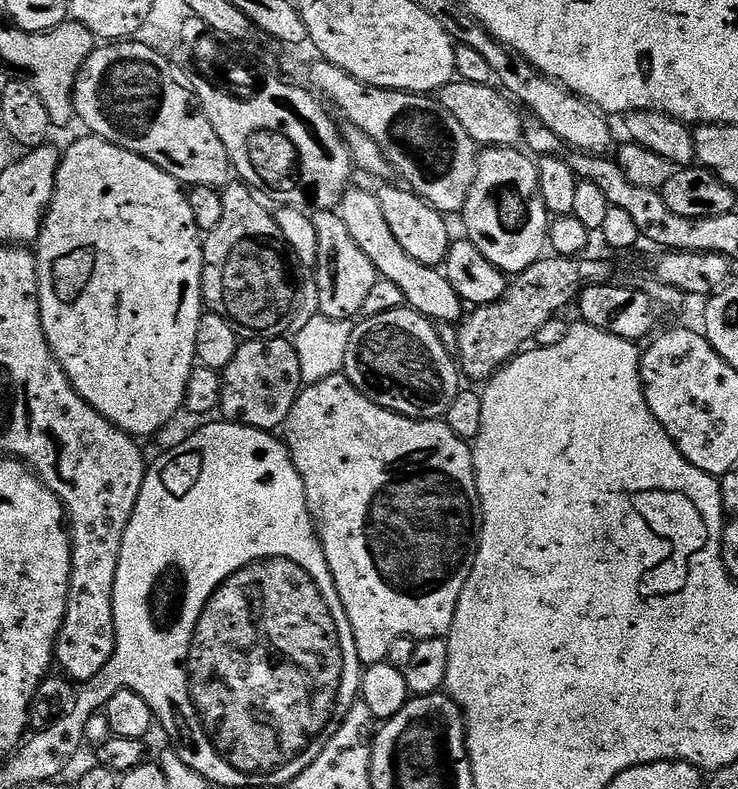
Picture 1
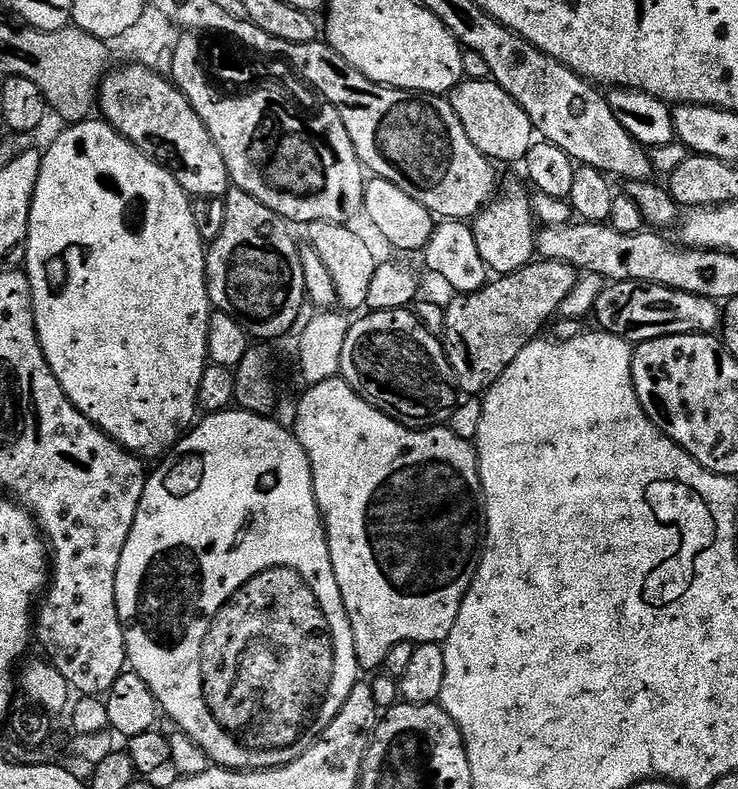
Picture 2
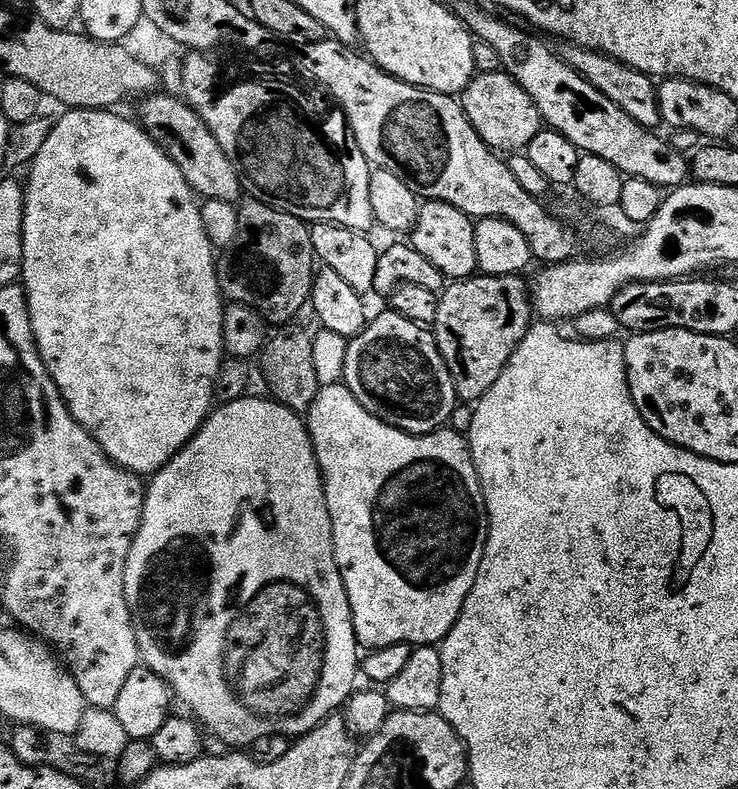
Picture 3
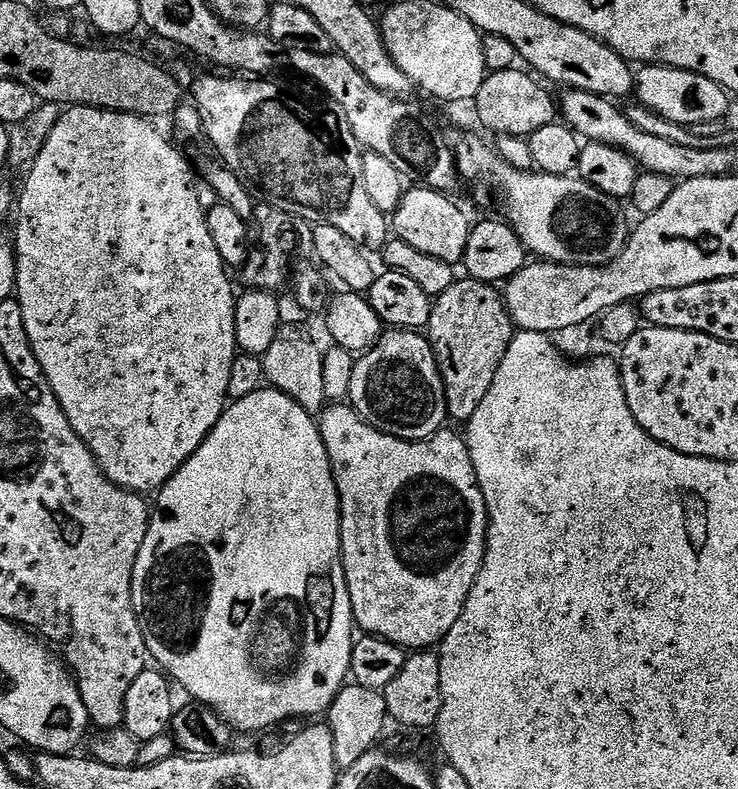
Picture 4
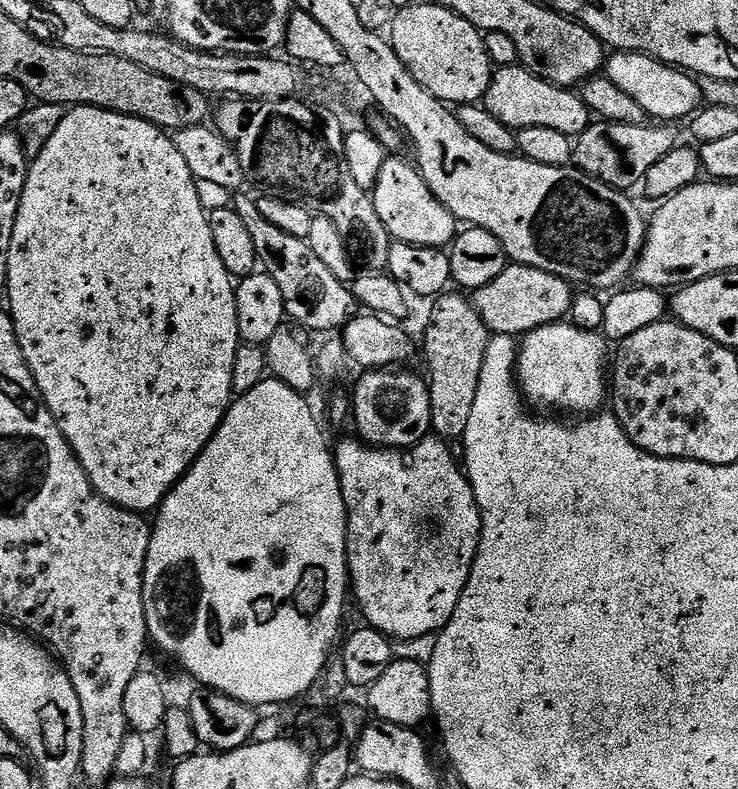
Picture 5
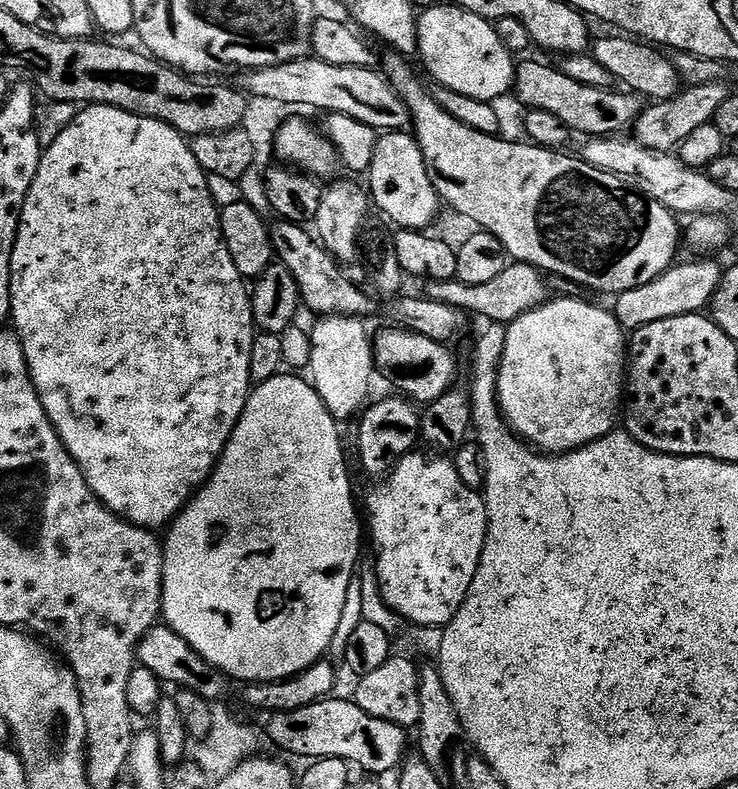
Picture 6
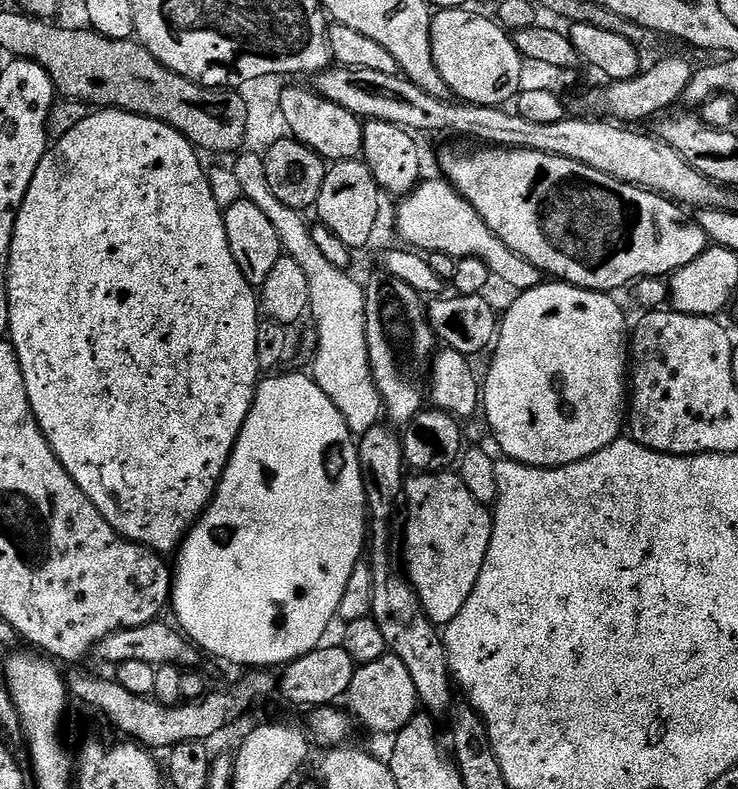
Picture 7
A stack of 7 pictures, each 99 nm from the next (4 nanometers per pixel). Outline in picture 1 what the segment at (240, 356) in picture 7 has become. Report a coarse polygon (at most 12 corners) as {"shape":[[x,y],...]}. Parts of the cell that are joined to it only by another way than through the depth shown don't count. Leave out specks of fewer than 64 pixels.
{"shape":[[84,134],[34,245],[72,389],[133,438],[184,408],[188,192]]}

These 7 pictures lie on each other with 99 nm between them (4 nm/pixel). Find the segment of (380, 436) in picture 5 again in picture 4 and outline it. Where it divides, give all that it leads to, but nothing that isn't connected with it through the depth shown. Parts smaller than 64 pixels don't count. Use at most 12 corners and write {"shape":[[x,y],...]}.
{"shape":[[385,331],[357,359],[365,422],[429,440],[449,419],[427,335]]}

